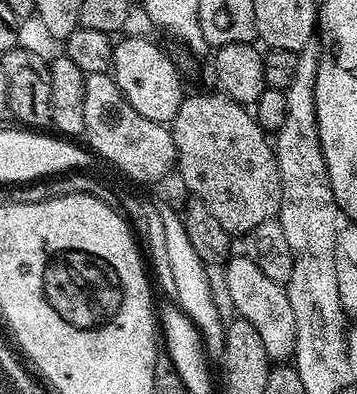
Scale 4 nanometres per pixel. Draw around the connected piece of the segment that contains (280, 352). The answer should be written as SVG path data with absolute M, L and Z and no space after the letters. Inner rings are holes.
M233 255L223 266L224 289L232 300L239 316L254 323L262 344L266 346L269 358L276 363L284 363L292 357L296 332L294 331L294 311L290 307L287 288L281 282L262 275L262 270L246 256Z

